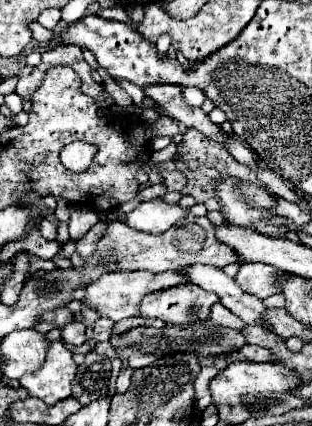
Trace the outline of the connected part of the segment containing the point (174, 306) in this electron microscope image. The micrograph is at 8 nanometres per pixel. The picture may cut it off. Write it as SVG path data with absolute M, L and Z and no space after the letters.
M181 283L143 297L139 317L161 319L167 325L191 327L209 317L215 301L215 293L207 293L193 283Z

